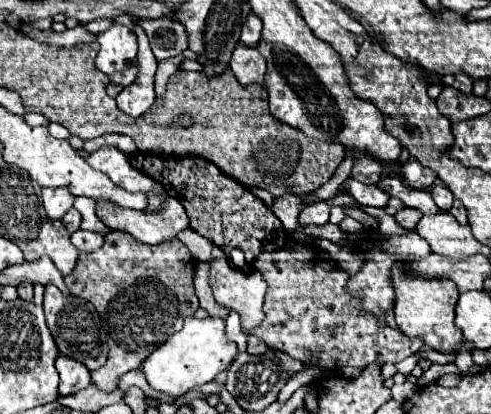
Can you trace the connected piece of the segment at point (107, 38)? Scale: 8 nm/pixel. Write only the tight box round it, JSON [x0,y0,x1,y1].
[95,23,137,85]

